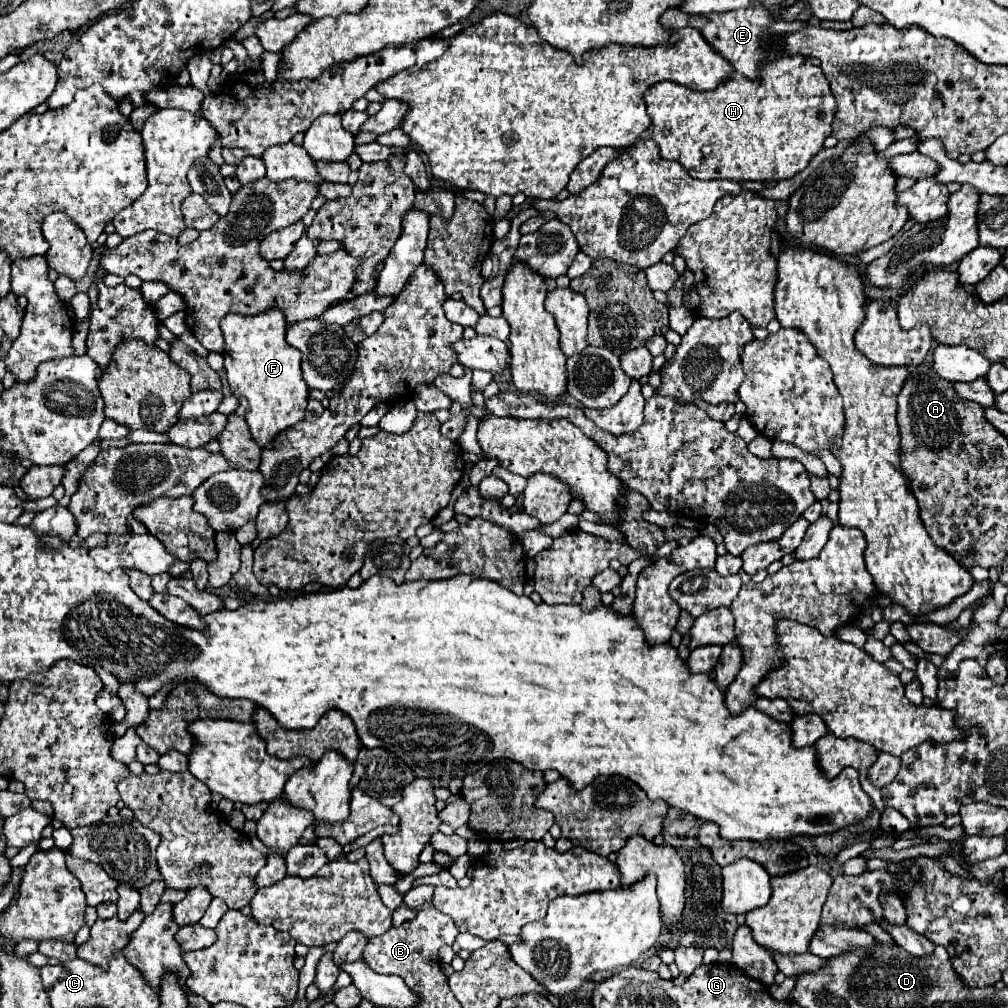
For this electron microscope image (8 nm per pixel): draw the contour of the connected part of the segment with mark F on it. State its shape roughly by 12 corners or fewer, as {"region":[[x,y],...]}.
{"region":[[230,313],[226,377],[260,447],[304,419],[284,313]]}

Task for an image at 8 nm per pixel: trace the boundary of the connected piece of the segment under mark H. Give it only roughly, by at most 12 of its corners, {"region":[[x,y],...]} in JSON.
{"region":[[800,55],[714,91],[662,81],[652,139],[694,179],[780,181],[832,133]]}

